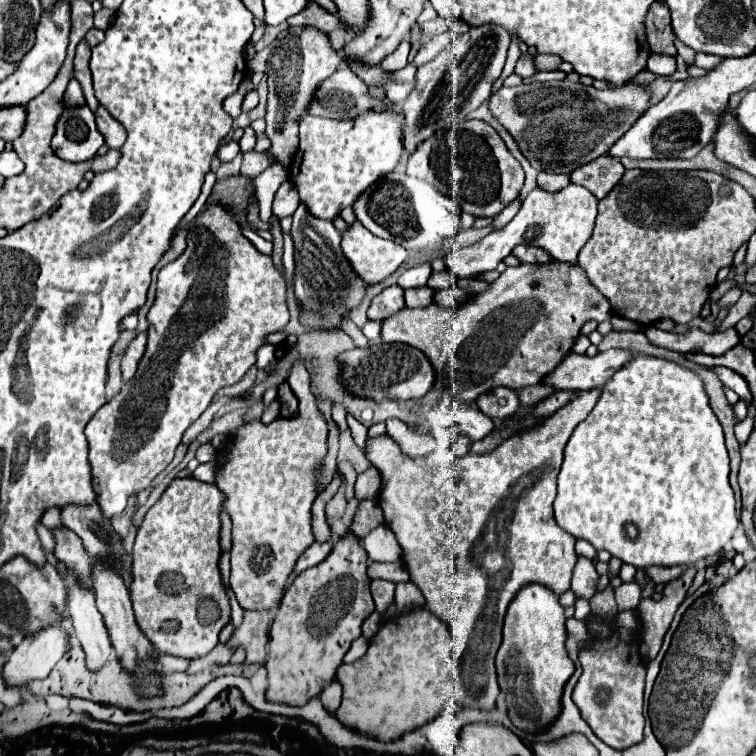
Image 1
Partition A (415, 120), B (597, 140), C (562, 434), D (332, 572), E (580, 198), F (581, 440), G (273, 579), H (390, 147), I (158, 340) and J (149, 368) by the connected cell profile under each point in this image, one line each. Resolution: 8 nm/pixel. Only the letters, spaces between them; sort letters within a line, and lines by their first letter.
A
B
C
D
E
F
G
H
I J

